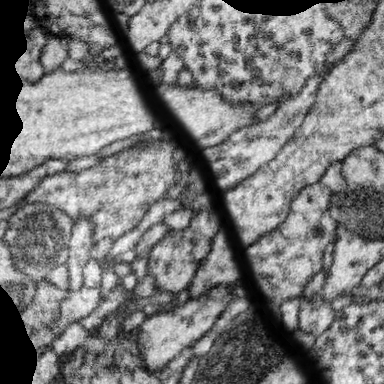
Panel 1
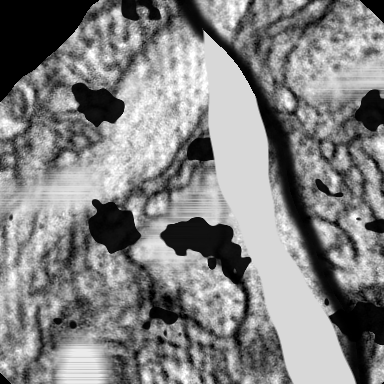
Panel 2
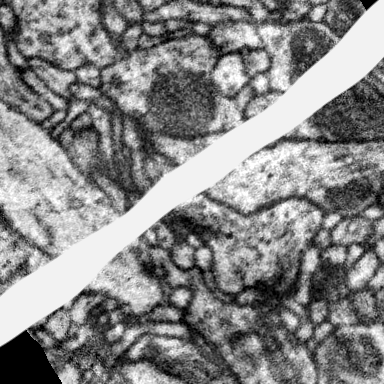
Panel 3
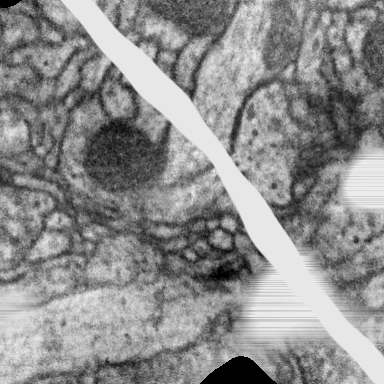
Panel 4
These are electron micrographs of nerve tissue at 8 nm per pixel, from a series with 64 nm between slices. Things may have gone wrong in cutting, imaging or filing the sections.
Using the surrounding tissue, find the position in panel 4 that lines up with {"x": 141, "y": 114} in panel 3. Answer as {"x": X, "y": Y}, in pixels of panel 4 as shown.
{"x": 113, "y": 199}

